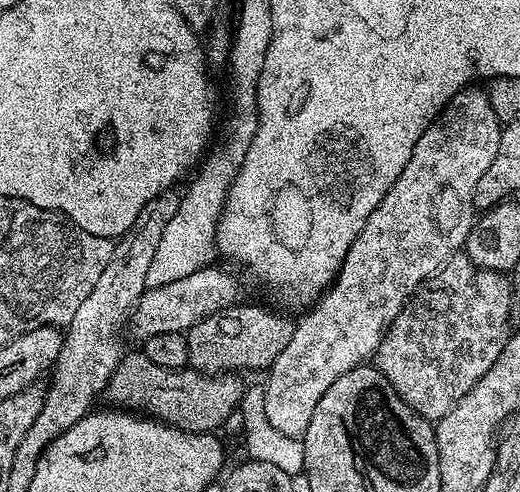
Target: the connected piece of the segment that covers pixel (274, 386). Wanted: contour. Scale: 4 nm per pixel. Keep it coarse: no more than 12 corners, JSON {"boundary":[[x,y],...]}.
{"boundary":[[450,98],[268,368],[301,437],[474,227],[504,124]]}

